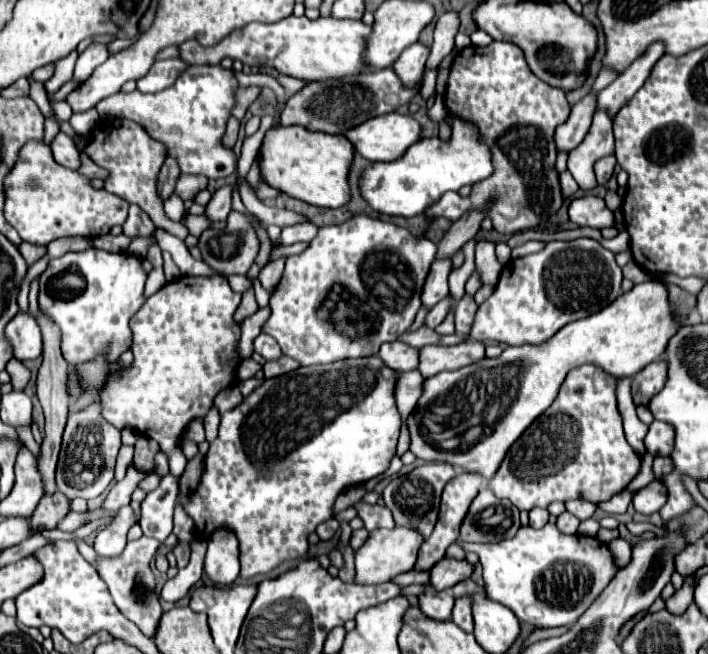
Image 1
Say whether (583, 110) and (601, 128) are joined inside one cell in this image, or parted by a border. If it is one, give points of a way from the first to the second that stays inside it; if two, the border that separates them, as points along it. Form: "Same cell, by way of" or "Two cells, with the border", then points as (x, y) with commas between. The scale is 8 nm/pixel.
Two cells, with the border (568, 151), (576, 148), (583, 141), (585, 134), (587, 134), (591, 127), (592, 119), (597, 109)

